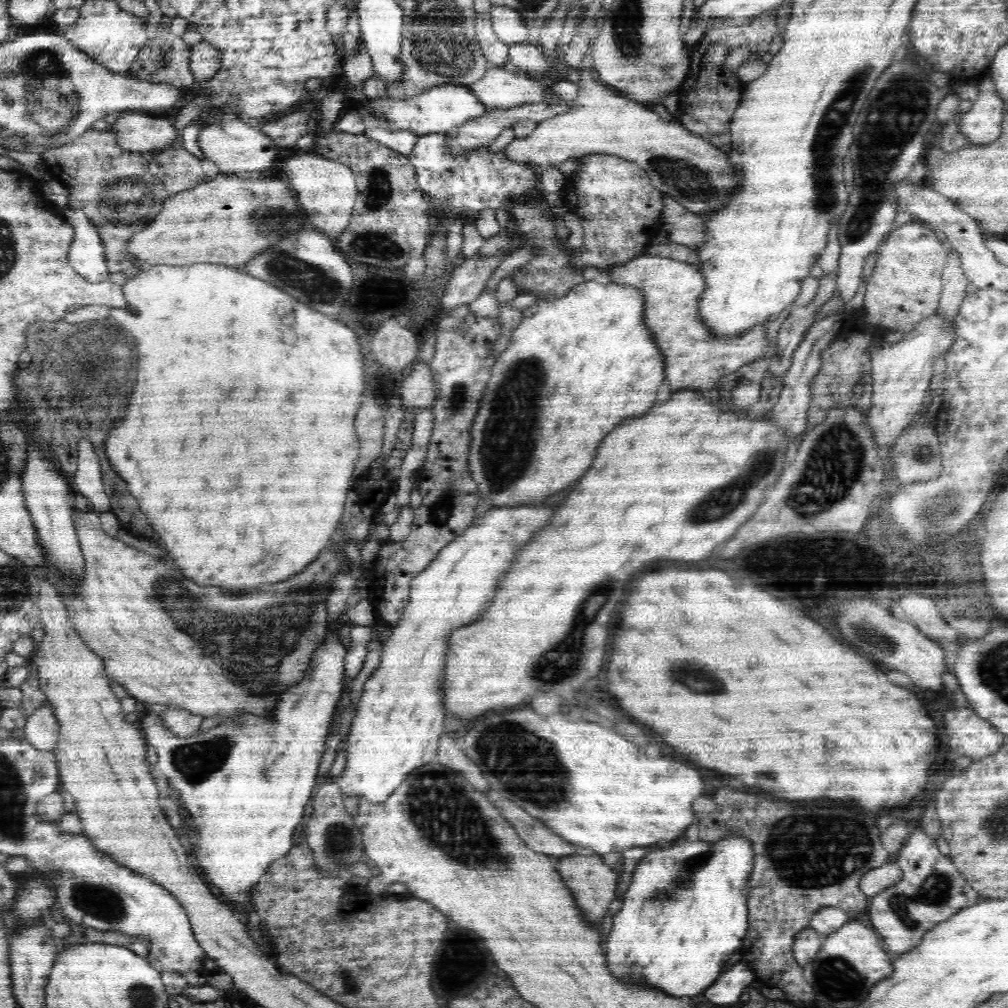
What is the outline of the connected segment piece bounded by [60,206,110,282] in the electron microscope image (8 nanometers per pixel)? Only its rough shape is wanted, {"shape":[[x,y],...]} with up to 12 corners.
{"shape":[[61,207],[75,234],[70,266],[88,282],[109,280],[98,227],[84,211]]}

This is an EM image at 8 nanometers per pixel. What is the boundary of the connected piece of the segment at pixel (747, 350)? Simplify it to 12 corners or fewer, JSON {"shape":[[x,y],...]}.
{"shape":[[638,255],[608,268],[645,302],[666,384],[706,394],[775,357],[767,324],[715,336],[698,267]]}

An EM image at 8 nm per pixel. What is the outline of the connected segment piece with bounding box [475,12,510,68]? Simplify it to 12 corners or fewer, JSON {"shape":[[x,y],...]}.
{"shape":[[476,13],[475,31],[494,68],[510,60],[508,44],[496,37],[490,13]]}

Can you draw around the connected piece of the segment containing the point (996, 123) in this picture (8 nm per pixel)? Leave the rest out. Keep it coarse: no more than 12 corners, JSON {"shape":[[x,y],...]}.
{"shape":[[990,73],[976,82],[978,98],[959,116],[970,145],[1000,138],[1007,105]]}

